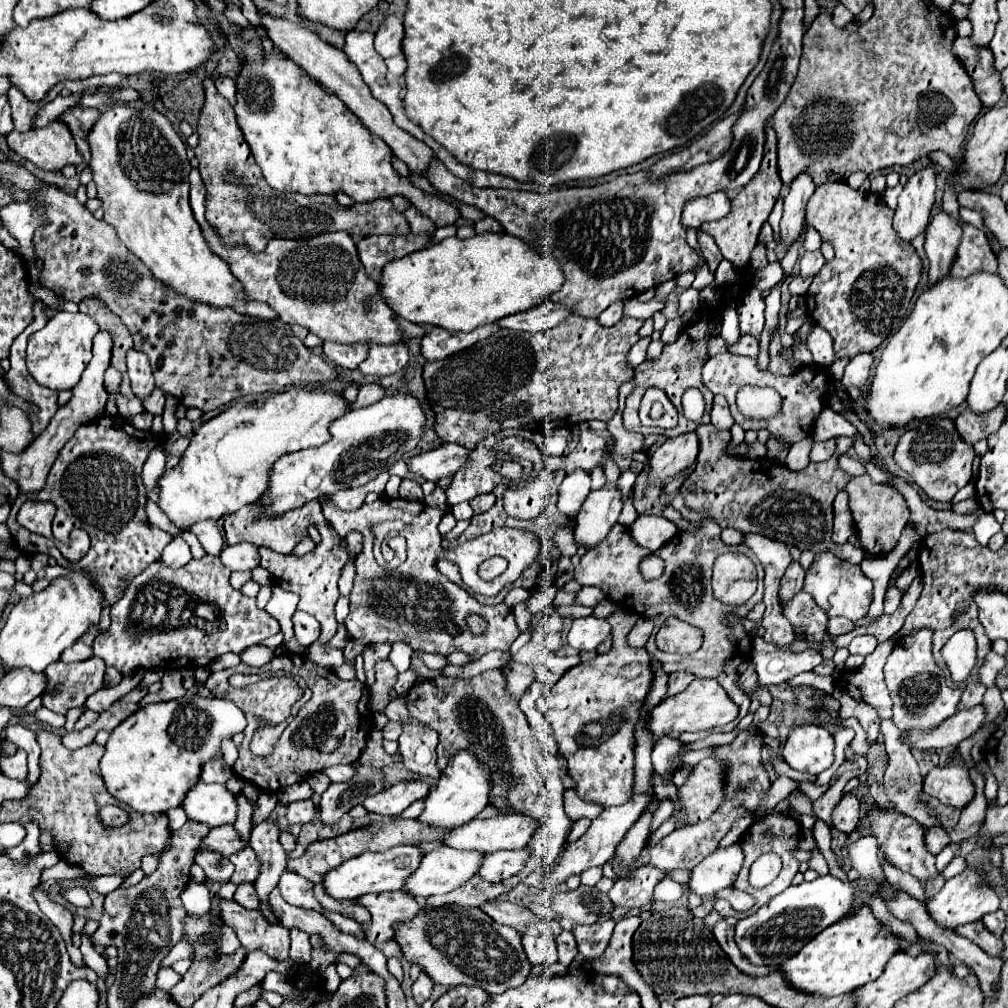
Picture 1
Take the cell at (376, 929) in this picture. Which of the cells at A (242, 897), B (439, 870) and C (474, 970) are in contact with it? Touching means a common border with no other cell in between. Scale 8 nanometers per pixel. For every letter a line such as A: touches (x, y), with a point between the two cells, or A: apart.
A: apart
B: touches (411, 896)
C: touches (403, 920)

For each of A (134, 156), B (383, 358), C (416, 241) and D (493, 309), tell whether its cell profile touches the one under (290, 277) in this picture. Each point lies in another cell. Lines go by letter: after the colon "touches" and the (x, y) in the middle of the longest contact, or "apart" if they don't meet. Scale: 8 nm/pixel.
A: touches (220, 257)
B: touches (386, 345)
C: touches (364, 265)
D: touches (383, 301)

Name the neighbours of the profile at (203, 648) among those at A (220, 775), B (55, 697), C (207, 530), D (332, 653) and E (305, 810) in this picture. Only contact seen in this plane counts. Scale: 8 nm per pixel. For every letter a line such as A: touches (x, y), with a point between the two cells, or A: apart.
A: apart
B: touches (101, 659)
C: touches (212, 555)
D: apart
E: apart

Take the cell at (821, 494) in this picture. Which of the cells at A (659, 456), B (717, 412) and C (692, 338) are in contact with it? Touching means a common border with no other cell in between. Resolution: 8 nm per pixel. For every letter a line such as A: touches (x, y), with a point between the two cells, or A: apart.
A: touches (698, 450)
B: touches (719, 427)
C: touches (702, 424)

